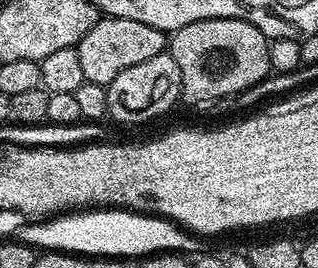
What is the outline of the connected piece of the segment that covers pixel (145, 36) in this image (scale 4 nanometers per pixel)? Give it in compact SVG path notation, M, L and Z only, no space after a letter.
M100 16L97 17L94 28L90 28L90 32L86 32L86 36L82 36L75 47L78 60L82 63L84 80L109 86L118 72L126 72L126 68L134 68L134 64L142 64L142 60L151 60L153 56L165 53L169 46L169 35L158 28L150 28L150 24Z

